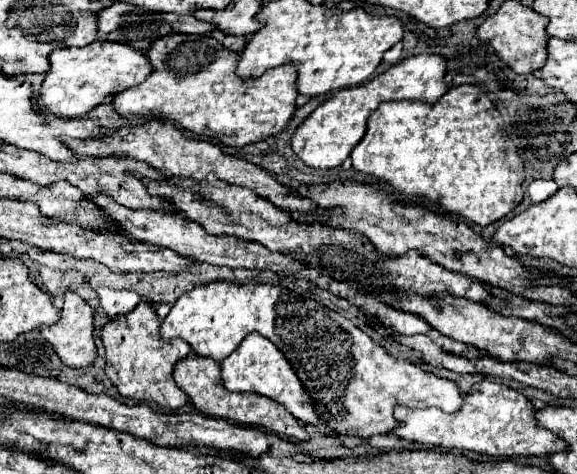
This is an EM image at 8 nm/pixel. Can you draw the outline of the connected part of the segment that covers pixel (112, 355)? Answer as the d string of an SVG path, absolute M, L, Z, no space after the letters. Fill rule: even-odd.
M141 301L131 313L109 321L101 329L101 339L107 349L105 373L123 397L129 397L135 401L153 401L163 409L179 409L187 405L189 399L175 385L173 367L183 357L191 355L191 347L183 339L161 341L159 325L161 323L155 315L155 309L147 301Z

